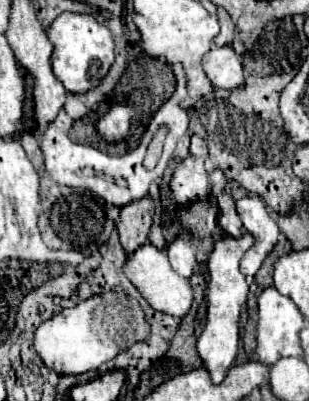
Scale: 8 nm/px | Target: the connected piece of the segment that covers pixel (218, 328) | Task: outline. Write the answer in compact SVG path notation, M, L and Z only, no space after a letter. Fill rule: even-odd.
M243 234L241 238L231 238L225 236L225 240L217 240L209 260L207 260L207 268L209 268L209 286L207 286L207 324L205 330L201 332L201 336L197 338L197 352L203 358L213 384L221 384L227 370L233 366L235 356L237 356L237 348L239 348L239 314L243 304L247 302L247 282L245 276L239 270L239 260L243 258L243 254L253 246L253 236L251 234Z

